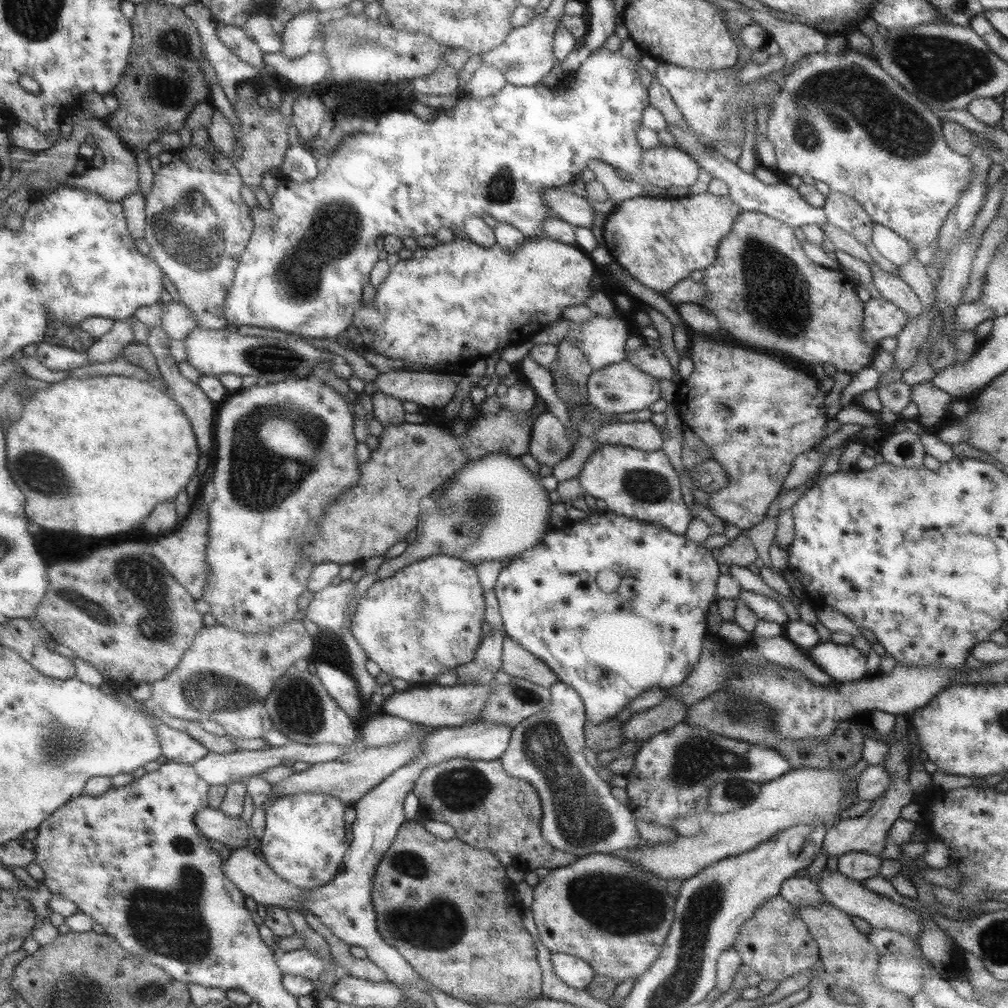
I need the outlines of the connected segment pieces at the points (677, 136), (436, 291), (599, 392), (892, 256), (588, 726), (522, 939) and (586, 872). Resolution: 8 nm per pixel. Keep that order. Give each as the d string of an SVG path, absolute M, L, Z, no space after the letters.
M667 123L667 129L672 133L676 146L696 160L696 162L709 172L713 178L722 179L729 186L729 197L740 207L742 211L763 212L772 218L781 220L791 227L804 224L822 224L826 221L823 208L816 208L808 204L802 198L797 188L790 186L785 181L779 181L774 185L768 185L760 181L754 173L746 172L738 167L737 162L733 162L724 157L718 151L702 144L696 136L692 136L690 132L684 132L683 128Z
M468 236L455 237L434 247L420 247L411 259L400 259L396 266L392 266L377 289L373 302L361 305L346 333L354 344L365 350L429 367L456 366L456 374L448 368L446 373L461 376L492 352L531 341L548 325L559 320L566 306L584 305L587 298L597 291L589 285L594 276L605 281L599 287L601 291L613 293L620 290L621 285L608 265L595 264L588 253L576 244L566 244L544 236L525 239L518 248L509 252L498 243L486 248L468 239Z
M627 361L593 370L587 380L587 396L590 404L594 405L598 411L612 414L646 409L661 399L658 379L640 371Z
M875 223L872 240L878 252L898 268L906 264L912 254L912 247L908 240L883 224Z
M616 719L593 723L586 720L584 725L585 743L596 752L619 748L624 742L622 723Z
M406 820L394 842L384 854L381 863L376 867L373 876L372 905L376 911L376 930L380 936L393 948L396 948L404 959L414 967L414 970L422 978L433 984L438 990L463 1000L467 1003L492 1002L494 1004L510 1004L520 998L539 996L542 990L542 975L540 964L538 963L535 941L532 939L530 932L522 923L522 914L525 907L517 899L515 893L517 886L508 878L505 866L496 859L491 851L476 849L457 837L451 840L442 840L433 836L423 824L415 820Z
M603 853L578 857L568 866L551 869L550 874L533 888L533 903L529 908L542 944L553 954L570 954L586 960L597 975L607 976L618 985L629 978L642 976L664 949L676 918L676 898L668 892L666 881L638 869L622 857Z

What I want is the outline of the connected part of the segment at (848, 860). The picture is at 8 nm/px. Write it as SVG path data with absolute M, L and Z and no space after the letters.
M854 851L839 857L838 871L850 879L862 882L866 878L879 876L882 862L881 856Z

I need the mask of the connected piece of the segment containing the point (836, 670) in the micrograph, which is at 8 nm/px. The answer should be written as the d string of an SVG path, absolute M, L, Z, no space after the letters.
M828 640L811 647L807 653L834 681L852 682L867 674L867 657L853 644L841 645Z

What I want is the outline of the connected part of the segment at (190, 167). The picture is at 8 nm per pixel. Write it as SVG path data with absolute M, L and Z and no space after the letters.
M208 140L204 147L194 146L191 143L188 147L175 151L172 162L169 162L167 165L162 164L160 170L154 173L153 180L152 189L148 196L146 196L145 211L147 229L145 237L142 239L142 245L149 255L160 265L160 268L171 282L174 283L174 286L176 286L179 291L181 299L184 301L184 305L188 306L193 314L197 316L198 328L204 328L204 330L226 329L229 322L224 314L224 303L228 294L228 289L234 284L236 268L238 268L241 256L243 256L247 244L251 239L253 226L256 222L255 218L251 216L251 207L242 200L242 196L240 195L240 190L242 190L242 186L244 186L241 174L232 160L226 157L226 155L223 155L214 143Z

